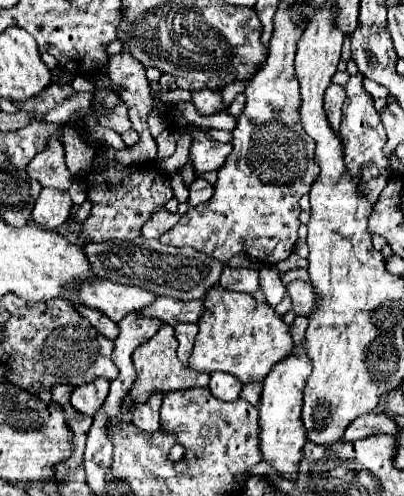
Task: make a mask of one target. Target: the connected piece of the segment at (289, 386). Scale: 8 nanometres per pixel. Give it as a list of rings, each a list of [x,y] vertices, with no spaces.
[[[295,351],[281,359],[267,379],[263,381],[263,395],[259,401],[259,425],[261,425],[261,451],[263,457],[273,465],[277,473],[283,473],[287,479],[295,479],[297,463],[303,457],[301,449],[307,441],[305,425],[301,421],[301,405],[303,405],[303,389],[311,375],[311,359],[307,353],[297,355]]]

